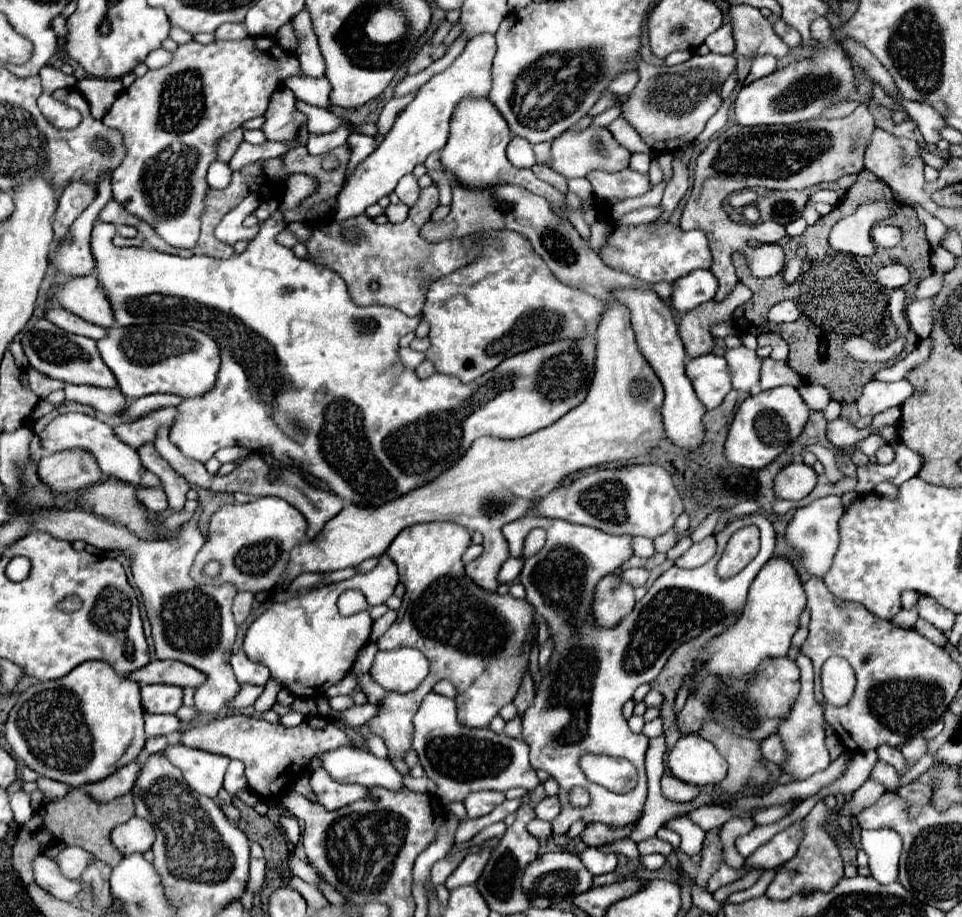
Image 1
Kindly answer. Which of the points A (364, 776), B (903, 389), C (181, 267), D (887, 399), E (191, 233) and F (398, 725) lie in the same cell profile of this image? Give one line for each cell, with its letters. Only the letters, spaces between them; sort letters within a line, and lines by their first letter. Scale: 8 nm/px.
A
B D
C
E
F

